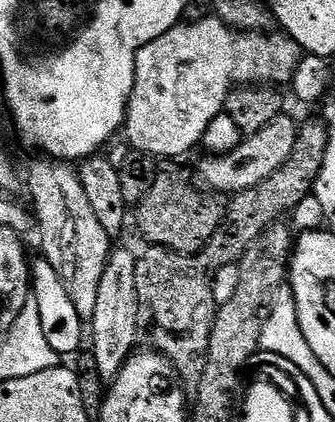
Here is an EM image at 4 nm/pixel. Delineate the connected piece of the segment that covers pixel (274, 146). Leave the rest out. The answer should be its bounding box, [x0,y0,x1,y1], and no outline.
[197,114,299,194]

